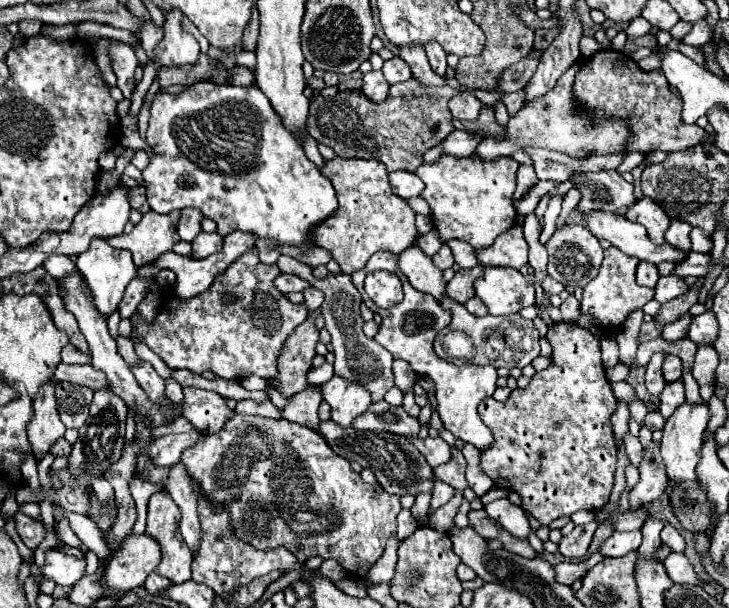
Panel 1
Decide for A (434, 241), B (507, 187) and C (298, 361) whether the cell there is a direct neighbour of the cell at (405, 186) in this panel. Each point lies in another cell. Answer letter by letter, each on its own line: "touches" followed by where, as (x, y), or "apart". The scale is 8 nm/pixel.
A: apart
B: touches (420, 180)
C: apart

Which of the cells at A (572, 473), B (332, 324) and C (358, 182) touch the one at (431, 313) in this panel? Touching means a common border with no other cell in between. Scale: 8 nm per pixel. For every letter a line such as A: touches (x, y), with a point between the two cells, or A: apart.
A: touches (484, 422)
B: touches (384, 348)
C: touches (371, 257)

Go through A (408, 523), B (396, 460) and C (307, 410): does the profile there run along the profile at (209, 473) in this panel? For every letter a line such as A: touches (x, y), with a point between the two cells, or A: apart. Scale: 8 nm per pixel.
A: touches (396, 520)
B: touches (330, 447)
C: touches (298, 423)

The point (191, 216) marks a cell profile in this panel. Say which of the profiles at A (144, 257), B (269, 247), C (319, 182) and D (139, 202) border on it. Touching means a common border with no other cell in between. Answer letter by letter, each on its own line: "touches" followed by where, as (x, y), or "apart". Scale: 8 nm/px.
A: touches (176, 225)
B: apart
C: touches (196, 208)
D: apart

